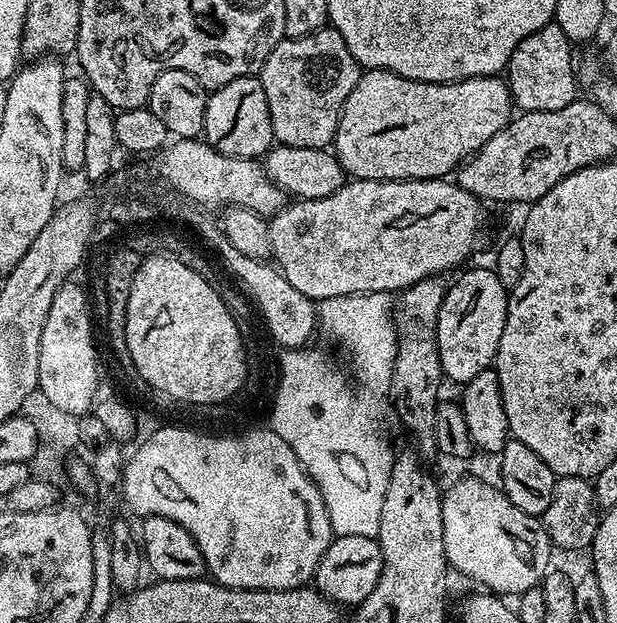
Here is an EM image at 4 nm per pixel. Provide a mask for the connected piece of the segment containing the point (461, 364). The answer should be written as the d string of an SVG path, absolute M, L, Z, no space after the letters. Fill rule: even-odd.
M490 266L470 267L460 270L454 276L455 284L452 282L448 286L441 301L435 330L441 369L444 376L448 380L452 379L456 385L473 381L477 373L488 370L494 364L497 345L501 345L501 333L505 329L507 316L509 291L501 285L495 270Z

